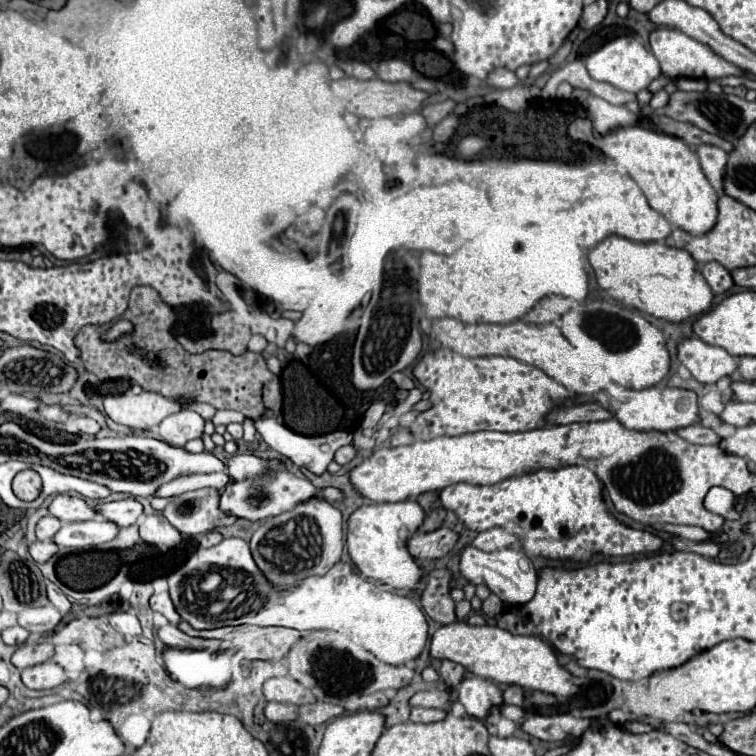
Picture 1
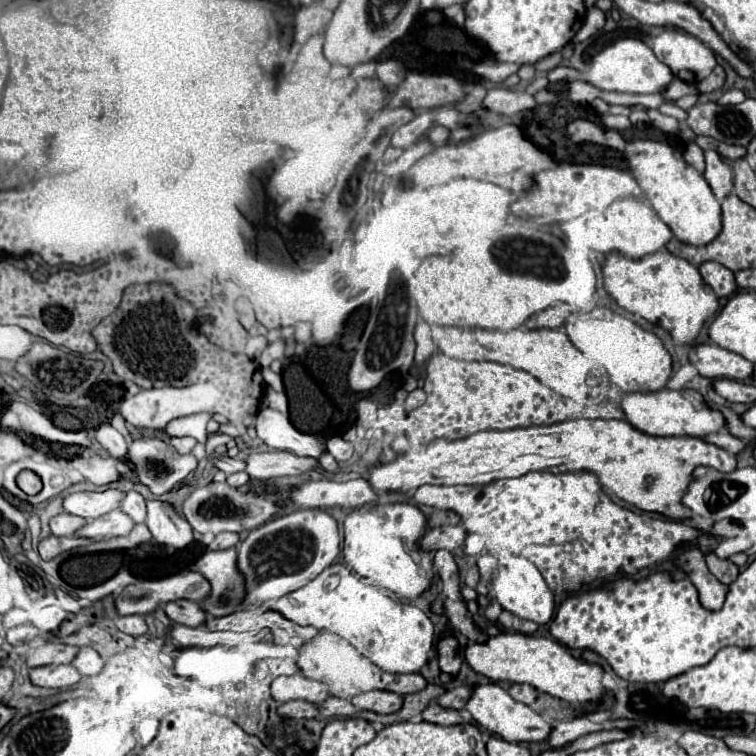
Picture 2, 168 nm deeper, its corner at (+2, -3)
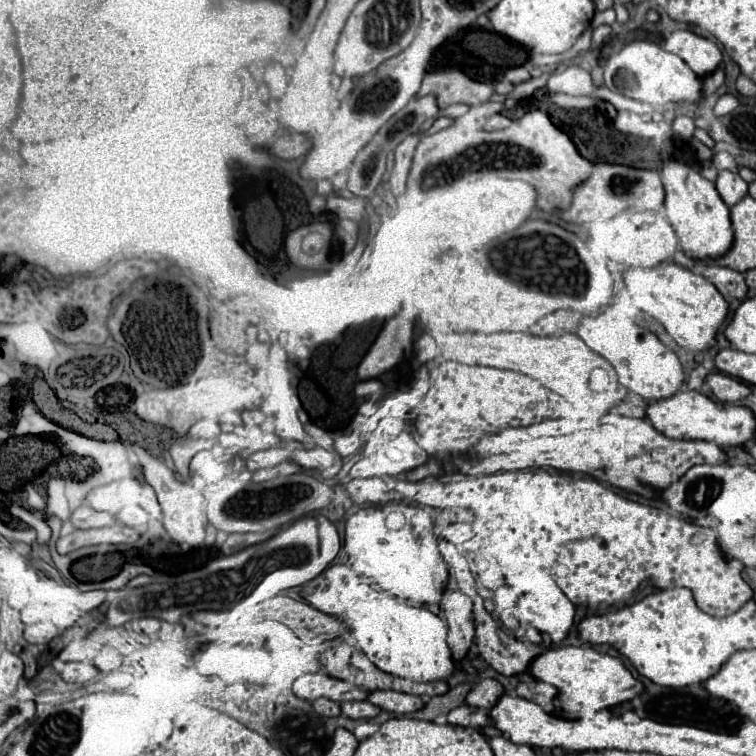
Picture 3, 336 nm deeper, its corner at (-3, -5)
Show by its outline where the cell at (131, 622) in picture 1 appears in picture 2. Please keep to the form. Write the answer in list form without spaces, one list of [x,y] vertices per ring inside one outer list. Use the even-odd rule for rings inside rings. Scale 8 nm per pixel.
[[[126,615],[126,617],[118,617],[116,619],[116,627],[128,635],[144,635],[148,631],[148,625],[144,621],[142,615]]]

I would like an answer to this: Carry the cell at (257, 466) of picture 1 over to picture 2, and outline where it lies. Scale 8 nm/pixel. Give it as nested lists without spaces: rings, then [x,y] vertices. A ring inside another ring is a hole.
[[[268,451],[246,457],[246,473],[252,479],[272,479],[282,475],[302,475],[318,465],[314,457],[298,457],[290,451]]]

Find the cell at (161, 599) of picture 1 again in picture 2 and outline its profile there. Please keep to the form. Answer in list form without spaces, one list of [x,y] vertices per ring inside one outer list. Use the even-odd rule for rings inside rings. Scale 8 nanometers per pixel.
[[[180,599],[180,601],[174,601],[174,603],[166,603],[164,611],[166,611],[166,615],[174,623],[180,623],[180,625],[198,627],[198,625],[204,625],[206,623],[206,611],[198,603],[188,601],[188,599]]]

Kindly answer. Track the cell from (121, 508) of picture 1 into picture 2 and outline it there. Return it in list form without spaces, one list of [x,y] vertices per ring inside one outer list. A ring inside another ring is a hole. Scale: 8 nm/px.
[[[136,491],[126,493],[126,499],[122,501],[122,509],[134,519],[134,523],[144,523],[144,519],[146,519],[146,499],[140,493],[136,493]]]

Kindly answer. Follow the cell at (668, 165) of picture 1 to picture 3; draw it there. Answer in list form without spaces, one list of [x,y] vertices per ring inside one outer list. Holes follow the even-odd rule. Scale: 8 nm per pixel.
[[[663,161],[659,173],[665,189],[665,213],[683,251],[695,259],[721,257],[727,253],[733,243],[733,229],[729,221],[729,207],[719,197],[715,185],[681,161]]]

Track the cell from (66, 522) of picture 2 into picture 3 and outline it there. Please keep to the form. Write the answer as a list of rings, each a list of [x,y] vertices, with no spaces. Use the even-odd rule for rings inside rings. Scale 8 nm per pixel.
[[[81,505],[79,509],[73,511],[71,523],[75,529],[97,529],[97,527],[113,525],[115,519],[109,513],[99,513],[99,511],[93,511],[89,505]]]

